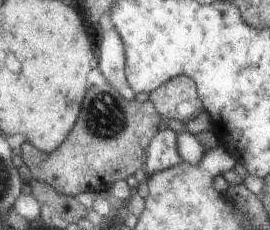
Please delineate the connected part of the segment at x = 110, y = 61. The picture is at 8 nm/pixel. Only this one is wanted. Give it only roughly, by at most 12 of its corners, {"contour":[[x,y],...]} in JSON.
{"contour":[[115,28],[100,36],[97,67],[124,99],[137,93],[126,79],[126,54]]}

